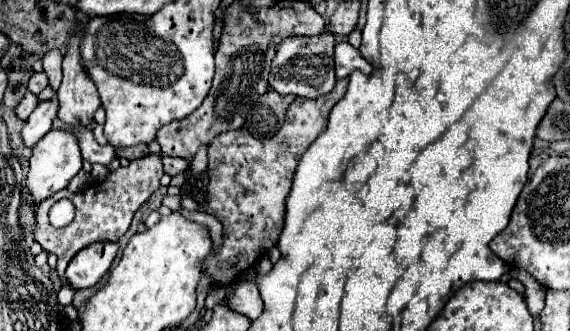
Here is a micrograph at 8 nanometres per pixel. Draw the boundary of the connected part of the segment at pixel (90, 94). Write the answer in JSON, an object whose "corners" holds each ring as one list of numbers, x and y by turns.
{"corners":[[78,23,78,29,76,33,70,37,70,43,68,43,68,51,64,55,64,61,62,61,62,71,64,71,64,79,62,79,62,85,58,89,58,117,68,123,68,125,88,125,92,119,94,119,94,113,96,109,100,107,100,97,98,97,98,91,96,91,96,85,90,81,90,77,86,75,86,71,82,69,82,63,80,63,80,31,82,31,82,23]]}

